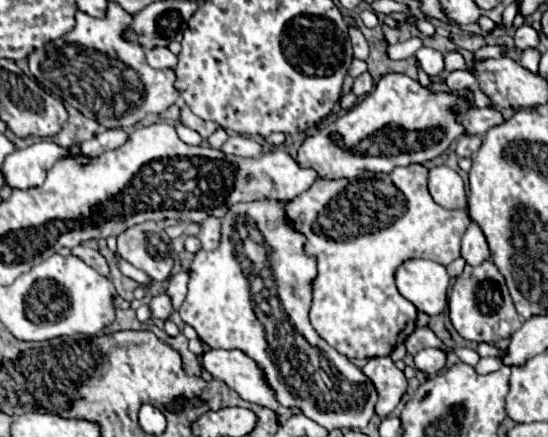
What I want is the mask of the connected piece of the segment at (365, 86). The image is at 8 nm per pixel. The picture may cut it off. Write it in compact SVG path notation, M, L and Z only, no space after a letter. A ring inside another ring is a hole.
M366 71L366 73L362 73L362 75L358 75L358 77L354 79L352 93L354 93L354 95L358 95L358 97L362 97L362 95L370 93L372 85L374 85L374 83L372 83L372 77L370 77L370 73Z

